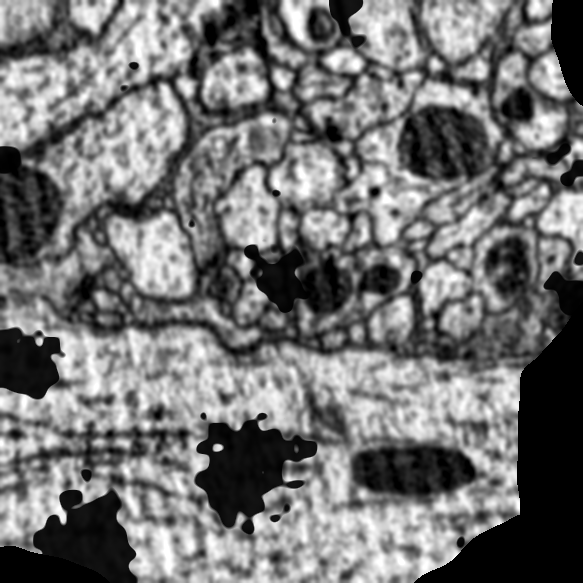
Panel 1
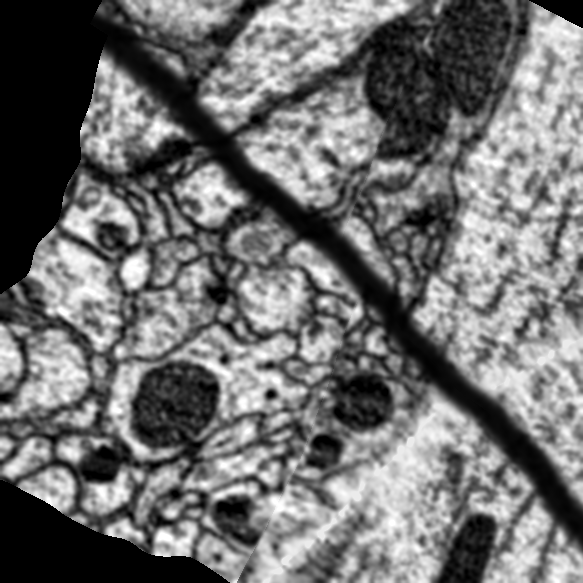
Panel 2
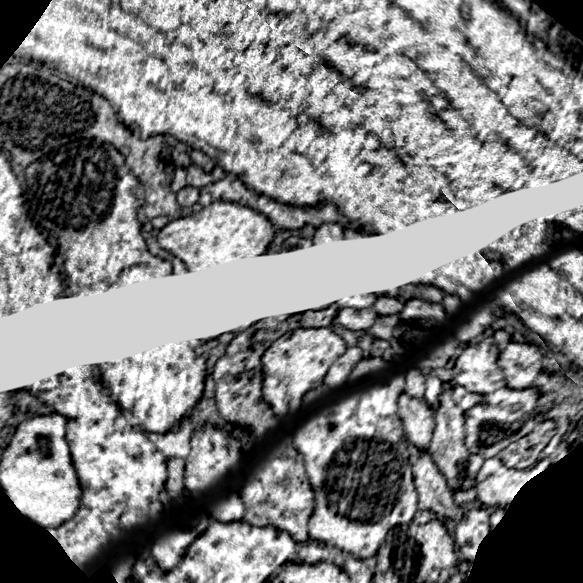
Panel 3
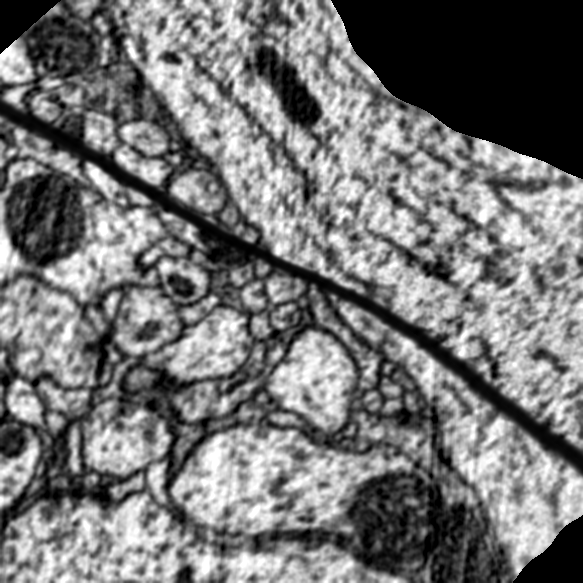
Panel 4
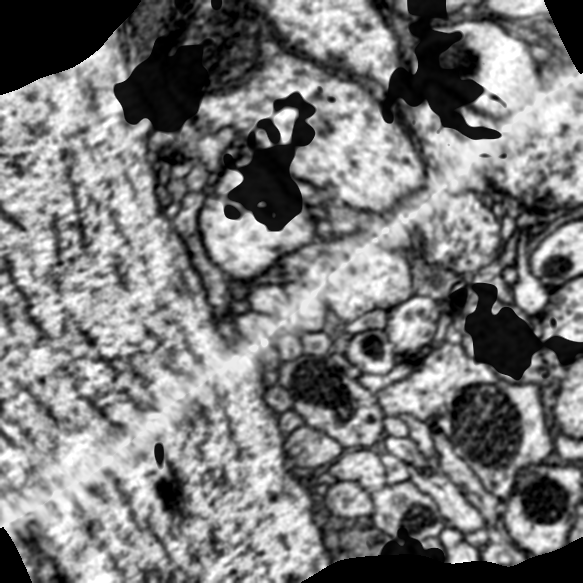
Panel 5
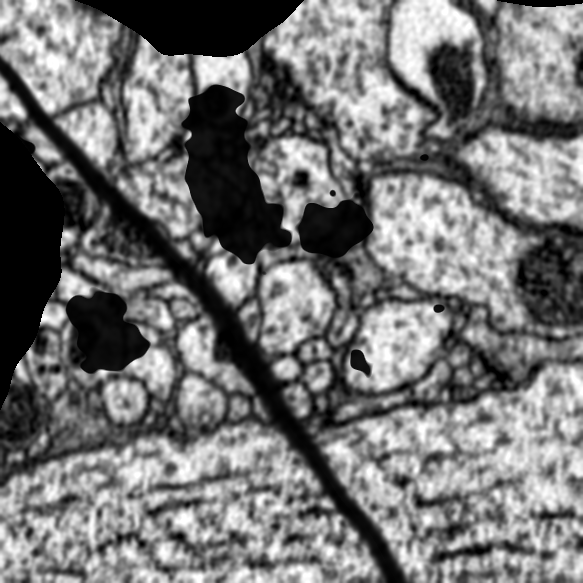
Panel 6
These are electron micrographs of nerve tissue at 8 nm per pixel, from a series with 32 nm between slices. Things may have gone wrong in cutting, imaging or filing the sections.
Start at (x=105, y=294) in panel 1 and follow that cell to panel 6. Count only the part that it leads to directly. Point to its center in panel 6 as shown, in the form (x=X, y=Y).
(x=461, y=377)

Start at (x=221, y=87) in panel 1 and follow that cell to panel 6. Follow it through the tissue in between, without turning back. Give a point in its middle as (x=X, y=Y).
(x=295, y=189)

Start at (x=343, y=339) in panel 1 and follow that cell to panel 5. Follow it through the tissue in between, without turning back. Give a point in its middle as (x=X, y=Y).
(x=277, y=399)

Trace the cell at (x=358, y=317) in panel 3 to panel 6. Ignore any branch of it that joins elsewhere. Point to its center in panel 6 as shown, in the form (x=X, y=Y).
(x=283, y=370)

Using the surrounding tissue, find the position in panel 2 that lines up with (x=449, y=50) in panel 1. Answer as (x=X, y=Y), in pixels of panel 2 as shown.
(x=79, y=375)

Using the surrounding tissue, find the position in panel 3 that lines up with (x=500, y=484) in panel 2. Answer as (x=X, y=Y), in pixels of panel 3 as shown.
(x=503, y=183)

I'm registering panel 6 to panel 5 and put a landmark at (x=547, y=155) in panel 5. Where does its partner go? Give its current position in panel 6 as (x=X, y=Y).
(x=322, y=50)

